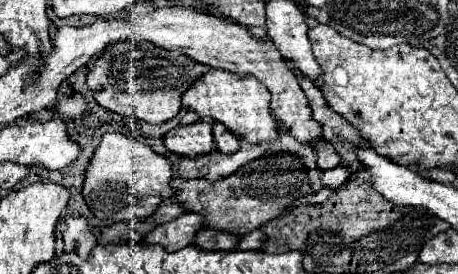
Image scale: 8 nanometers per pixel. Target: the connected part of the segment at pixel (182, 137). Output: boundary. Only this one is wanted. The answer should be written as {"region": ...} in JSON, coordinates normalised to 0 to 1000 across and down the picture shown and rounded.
{"region":[[[443,434],[417,456],[382,464],[356,500],[356,515],[373,558],[386,558],[400,573],[430,573],[469,544],[461,449]]]}

